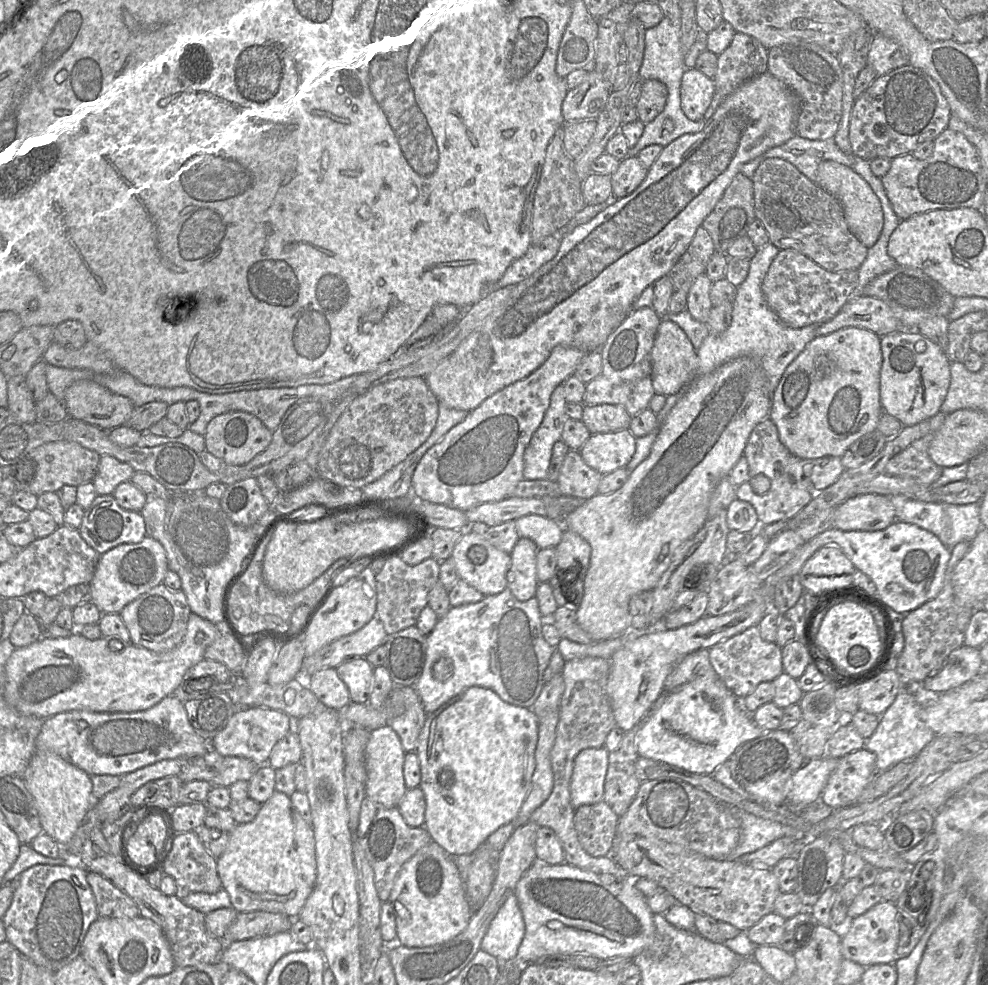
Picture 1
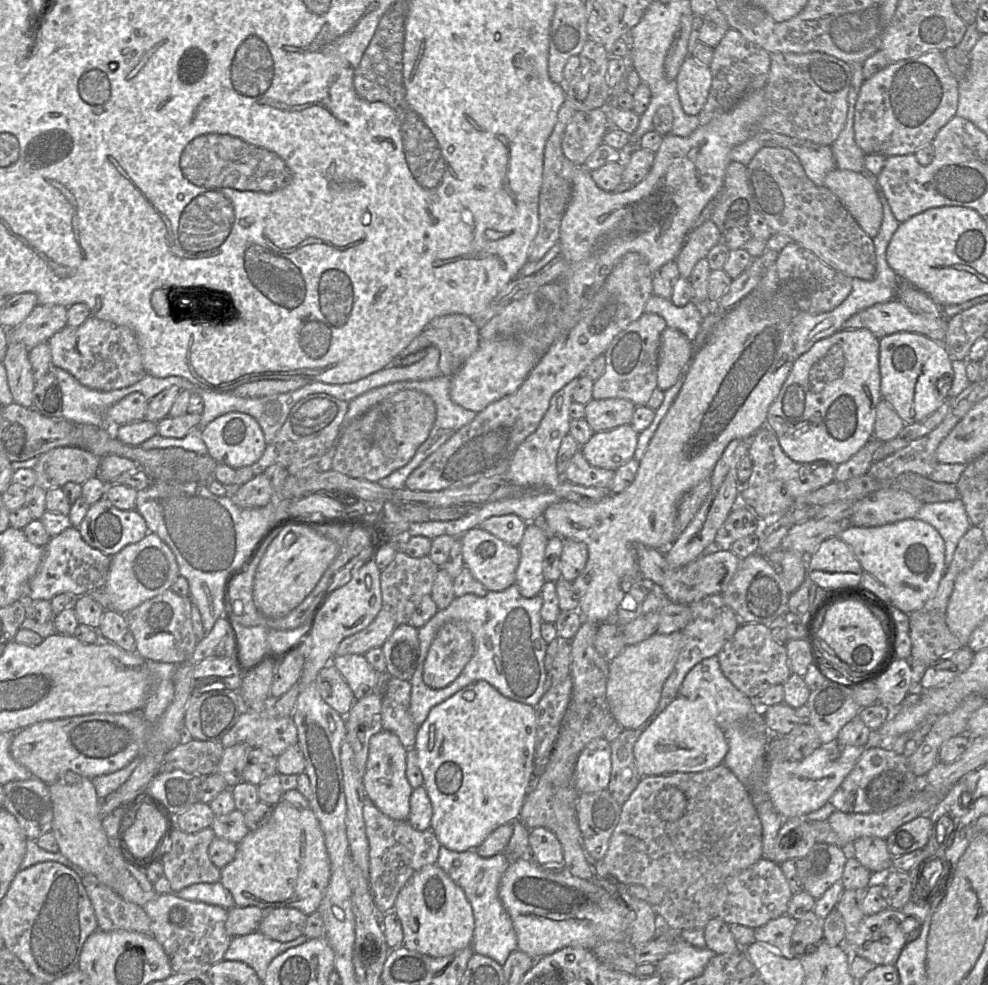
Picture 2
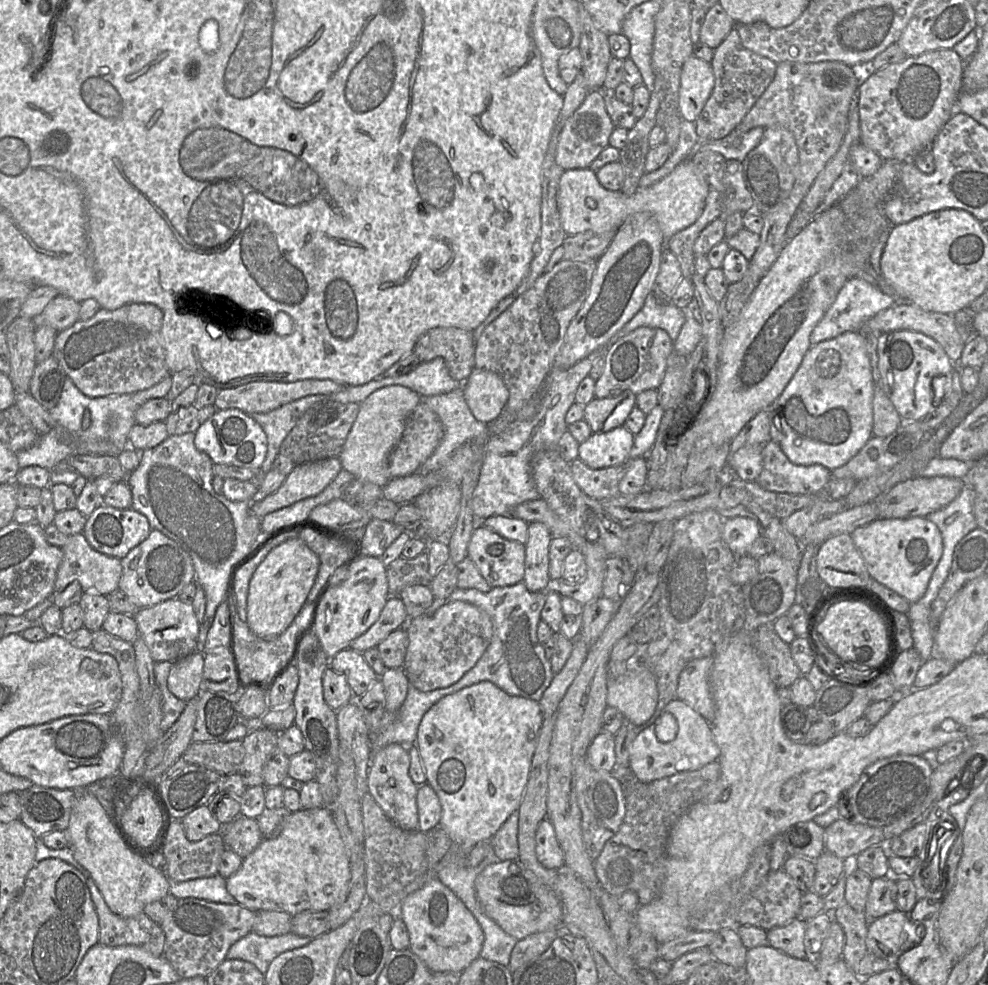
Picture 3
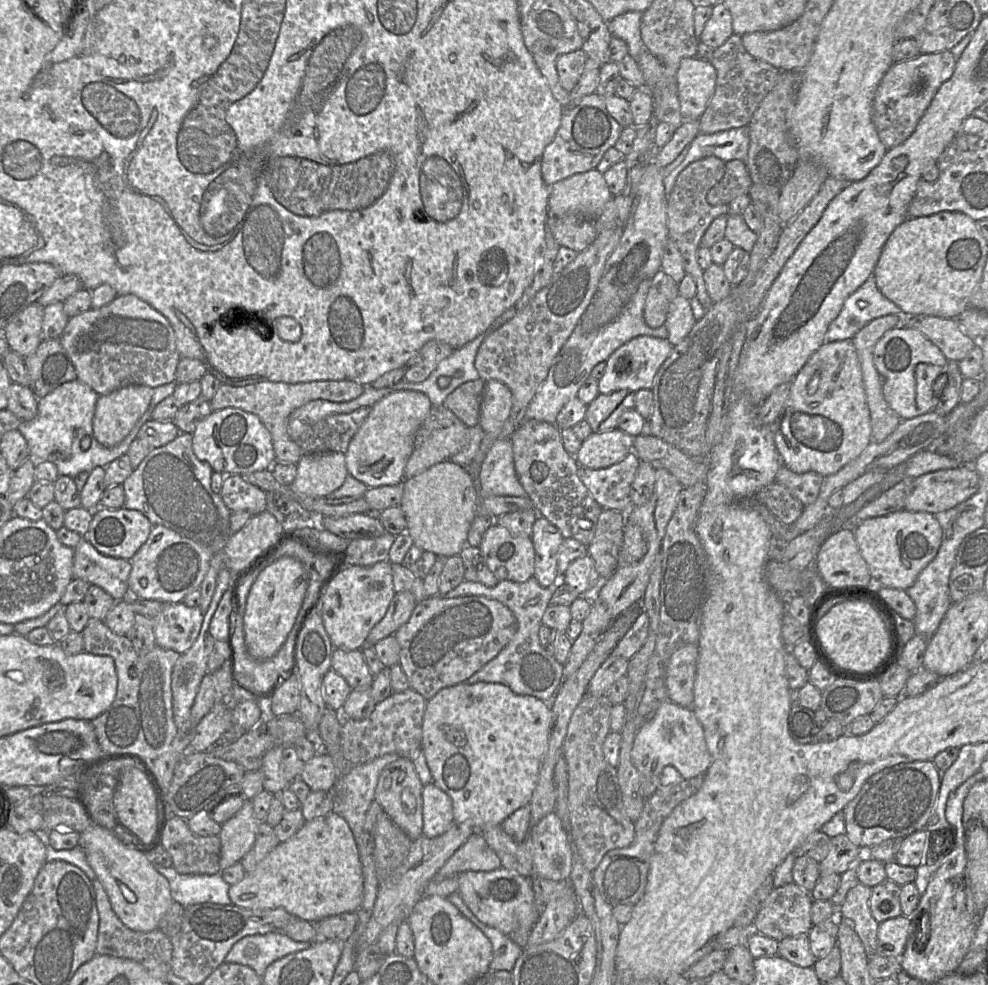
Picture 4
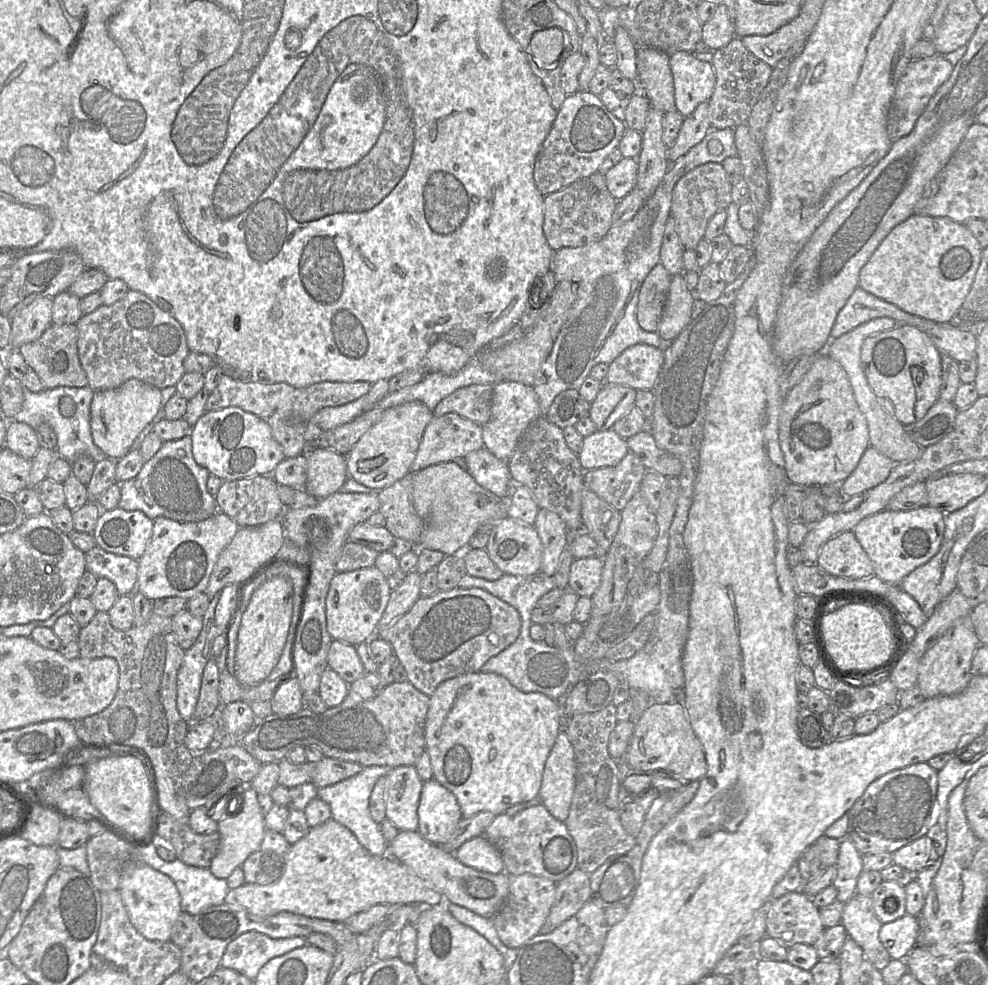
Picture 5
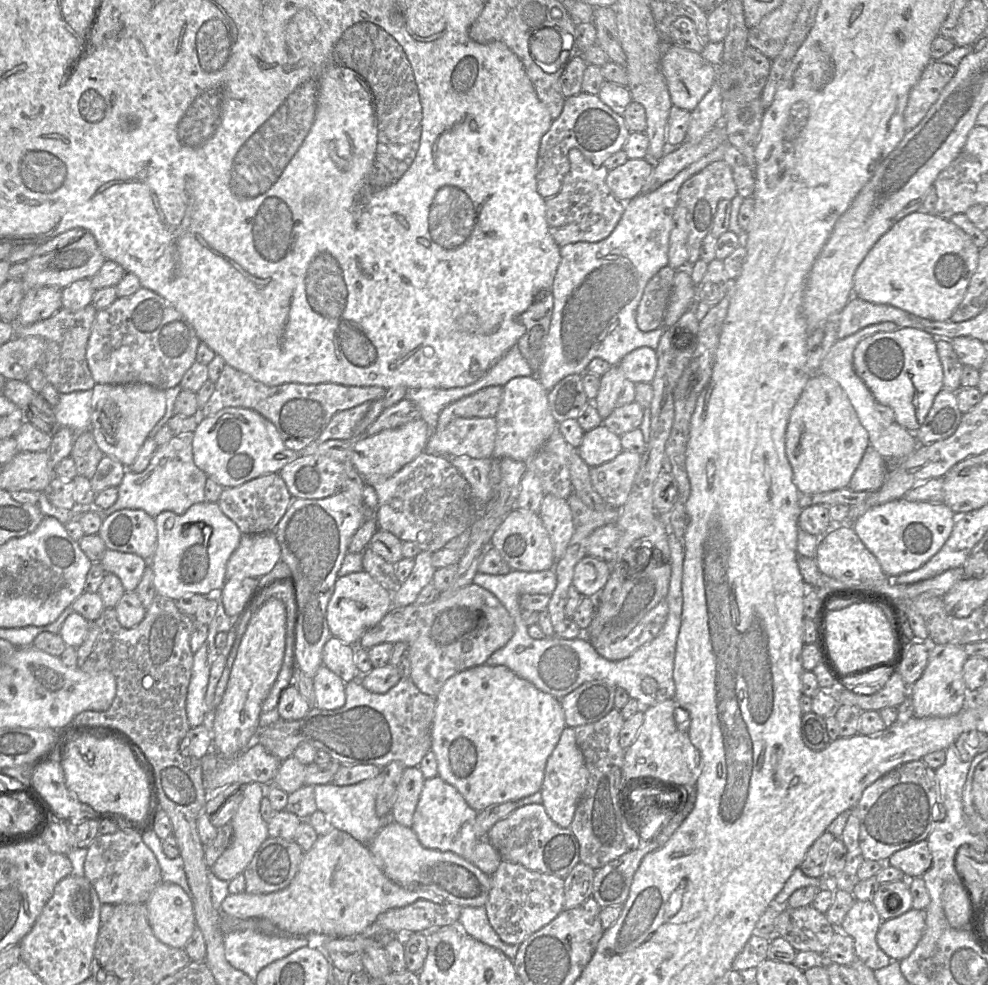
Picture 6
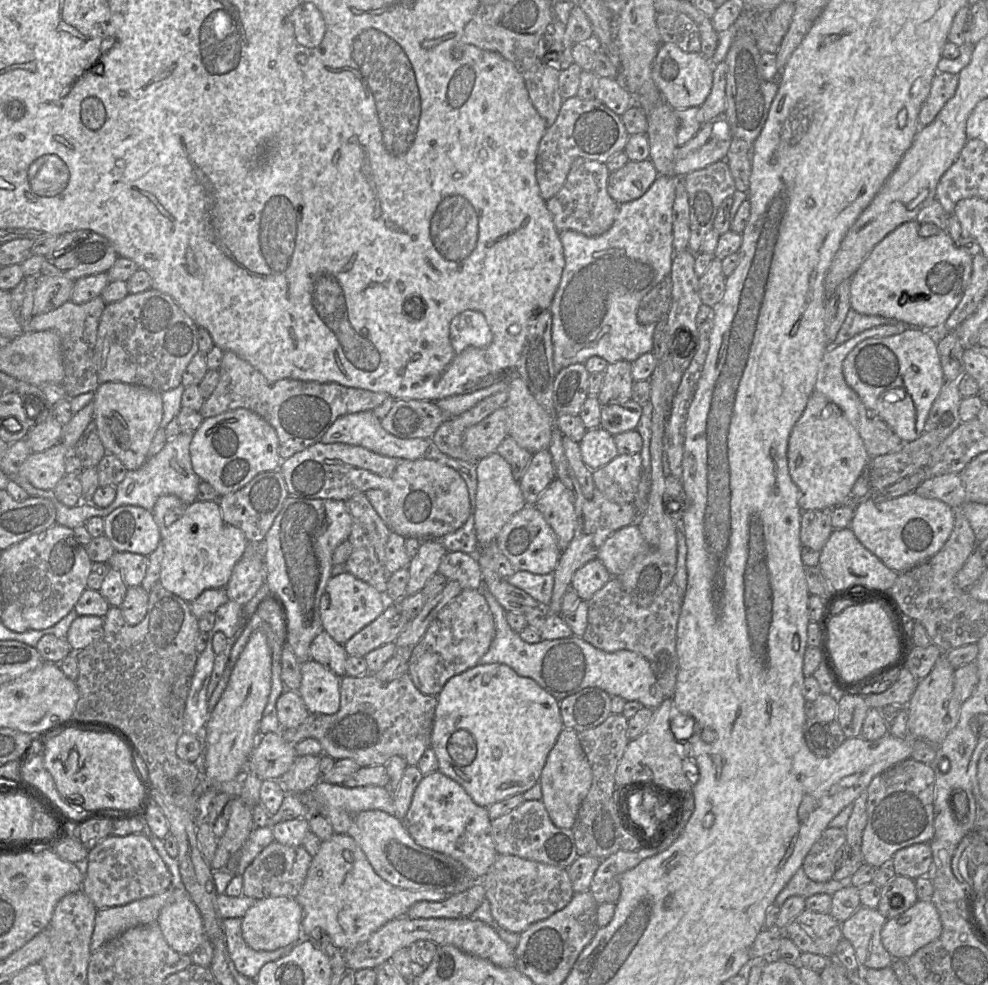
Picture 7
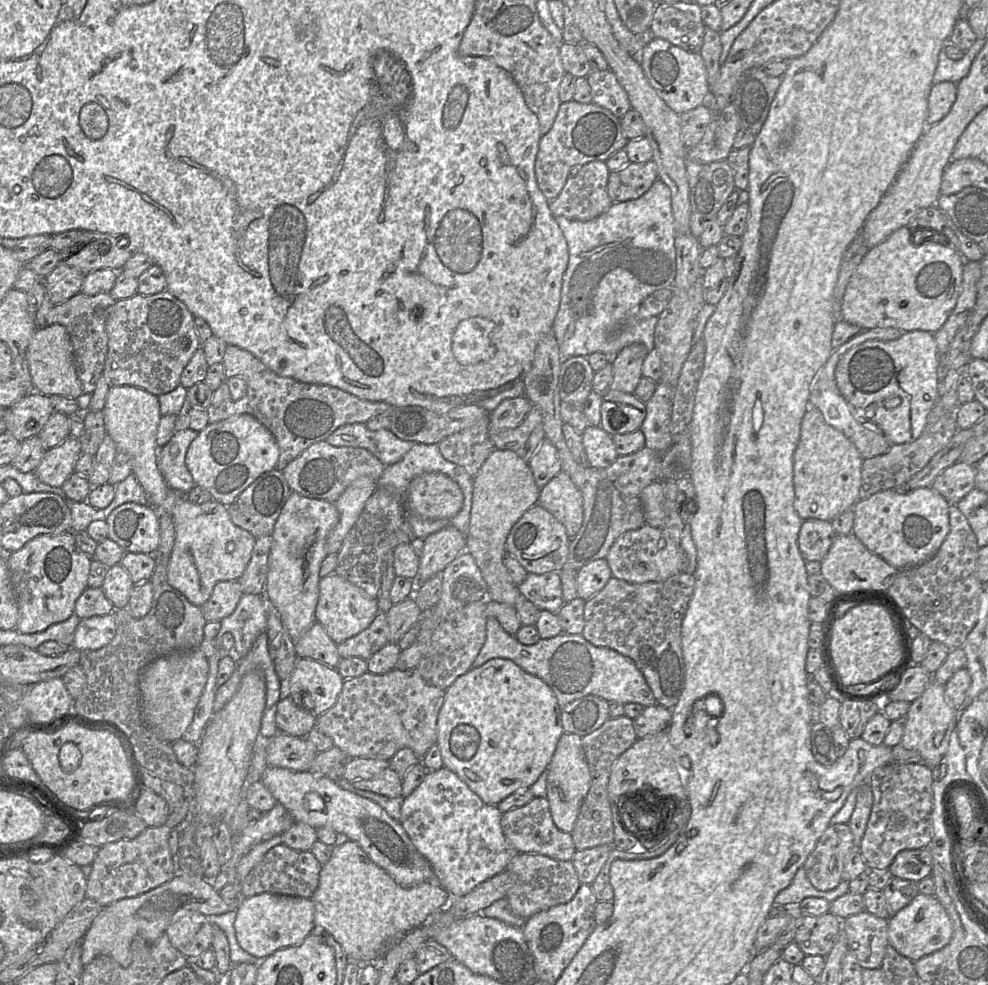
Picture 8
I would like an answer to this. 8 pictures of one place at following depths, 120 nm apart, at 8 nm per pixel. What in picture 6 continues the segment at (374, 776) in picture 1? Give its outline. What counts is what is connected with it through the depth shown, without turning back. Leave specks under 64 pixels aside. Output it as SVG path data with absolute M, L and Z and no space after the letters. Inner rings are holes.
M419 767L405 768L391 810L393 821L406 827L413 824L425 778Z

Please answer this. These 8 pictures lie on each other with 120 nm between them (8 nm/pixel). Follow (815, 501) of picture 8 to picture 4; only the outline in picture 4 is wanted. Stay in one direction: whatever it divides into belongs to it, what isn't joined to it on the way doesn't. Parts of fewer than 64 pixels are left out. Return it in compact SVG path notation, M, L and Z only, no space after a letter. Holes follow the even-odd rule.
M852 339L825 342L792 380L790 394L773 425L774 441L782 465L795 473L814 471L827 477L857 458L872 442L860 361Z

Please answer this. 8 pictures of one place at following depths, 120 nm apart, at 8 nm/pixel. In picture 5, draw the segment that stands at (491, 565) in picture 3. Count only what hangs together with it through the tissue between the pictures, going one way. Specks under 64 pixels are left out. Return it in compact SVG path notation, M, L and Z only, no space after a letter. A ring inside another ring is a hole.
M505 517L493 525L485 549L504 574L529 576L541 571L543 547L534 525Z

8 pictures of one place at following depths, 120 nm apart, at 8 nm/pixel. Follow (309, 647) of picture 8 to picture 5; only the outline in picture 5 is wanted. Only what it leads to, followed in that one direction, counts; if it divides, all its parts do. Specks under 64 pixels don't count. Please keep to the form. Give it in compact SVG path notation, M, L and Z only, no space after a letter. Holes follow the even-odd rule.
M333 640L329 646L328 667L335 671L348 685L365 673L365 668L357 653L357 646Z

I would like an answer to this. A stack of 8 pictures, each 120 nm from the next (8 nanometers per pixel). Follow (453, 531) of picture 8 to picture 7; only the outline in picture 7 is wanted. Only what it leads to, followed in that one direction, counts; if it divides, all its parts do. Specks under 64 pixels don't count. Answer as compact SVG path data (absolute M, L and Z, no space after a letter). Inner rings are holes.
M423 540L418 554L409 565L410 578L405 596L421 592L426 582L436 573L447 550L438 540Z

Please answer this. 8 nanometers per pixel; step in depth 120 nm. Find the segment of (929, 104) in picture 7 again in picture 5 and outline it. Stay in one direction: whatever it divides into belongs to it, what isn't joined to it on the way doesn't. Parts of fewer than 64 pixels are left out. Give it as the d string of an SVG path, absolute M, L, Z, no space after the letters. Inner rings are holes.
M943 55L913 60L900 77L891 99L886 118L886 131L891 142L908 135L931 97L948 80L954 66Z

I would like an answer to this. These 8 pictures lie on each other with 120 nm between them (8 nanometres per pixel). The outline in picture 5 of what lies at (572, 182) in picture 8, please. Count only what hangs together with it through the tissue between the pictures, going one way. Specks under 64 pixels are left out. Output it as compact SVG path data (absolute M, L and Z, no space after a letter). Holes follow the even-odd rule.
M588 178L545 196L543 232L550 248L557 251L601 240L612 227L612 216L617 203L608 189L598 189Z

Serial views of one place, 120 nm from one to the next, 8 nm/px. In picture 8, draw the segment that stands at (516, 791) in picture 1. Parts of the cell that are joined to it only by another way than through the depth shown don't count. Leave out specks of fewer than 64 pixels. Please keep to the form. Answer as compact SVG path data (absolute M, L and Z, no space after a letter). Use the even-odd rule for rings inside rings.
M494 658L478 668L472 668L459 676L453 684L445 690L444 703L439 711L437 720L437 746L441 751L443 766L451 770L464 781L486 804L498 805L506 797L514 794L521 788L531 787L540 777L541 773L550 764L557 743L565 732L562 726L562 711L553 690L540 678L529 674L509 659Z

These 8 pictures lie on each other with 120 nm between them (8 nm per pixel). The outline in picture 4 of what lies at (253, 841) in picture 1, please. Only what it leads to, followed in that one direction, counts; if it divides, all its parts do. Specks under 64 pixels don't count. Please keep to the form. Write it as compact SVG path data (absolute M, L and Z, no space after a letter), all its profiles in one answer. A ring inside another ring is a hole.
M334 811L306 821L290 839L280 842L256 868L229 887L232 904L245 909L283 908L308 922L355 912L363 901L359 850L346 820Z

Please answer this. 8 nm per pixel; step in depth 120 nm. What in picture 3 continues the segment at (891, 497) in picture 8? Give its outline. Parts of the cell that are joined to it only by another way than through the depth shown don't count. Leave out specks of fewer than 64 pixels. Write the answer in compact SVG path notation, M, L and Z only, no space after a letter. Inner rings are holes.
M927 517L876 518L856 528L851 537L872 579L904 597L910 604L925 594L942 552L939 528Z

